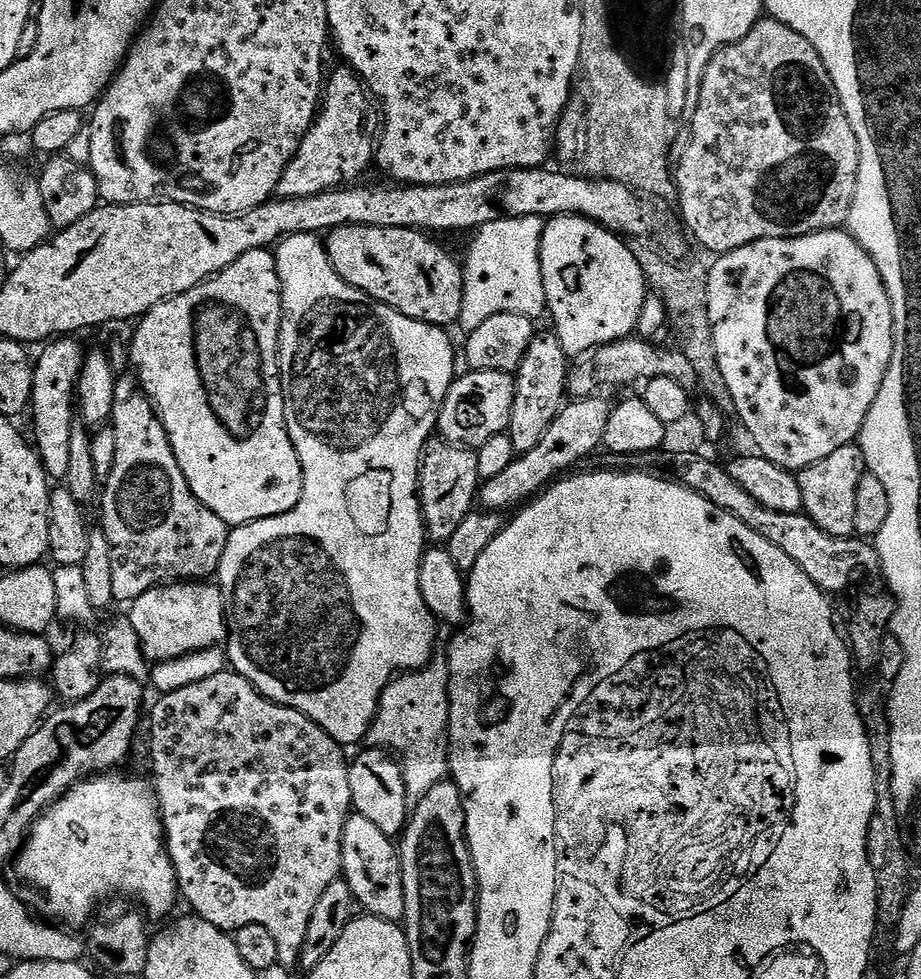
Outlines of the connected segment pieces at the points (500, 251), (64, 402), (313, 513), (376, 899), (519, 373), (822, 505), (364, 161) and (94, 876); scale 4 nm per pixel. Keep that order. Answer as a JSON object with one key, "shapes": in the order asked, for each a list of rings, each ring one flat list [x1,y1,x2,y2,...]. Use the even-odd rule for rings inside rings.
{"shapes":[[[527,216,490,222,475,229,471,237,472,245,468,248,468,261,465,259,462,264,464,293,462,314,458,321,461,333,478,330,478,326,494,318,494,314,522,314,533,318,545,315,548,303,540,265,544,225,545,221,541,217]],[[56,338,43,345,44,353,34,360,32,370,32,436,34,447,40,456,49,481,62,482,70,467,70,430,78,414,76,383,84,365,85,349,80,349,76,338]],[[298,234,297,236,286,236,279,244,275,245,274,255,276,257,276,273,280,279,280,301,282,302,282,314,280,315,280,381,282,382,282,394,284,395,284,417,286,418,288,433,294,442,300,465,304,471,304,485,302,486,302,498,298,502,298,506,294,506,286,514,271,516,265,520,255,520,249,524,242,524,233,527,228,533,226,554,222,554,222,562,220,563,220,571,218,573,218,587,220,593,224,596,227,663,230,665,231,671,249,680,265,698,272,700,276,704,298,710,306,718,310,718,318,726,322,726,322,730,326,730,326,734,333,736,341,746,349,746,348,744,356,744,359,740,363,741,367,737,368,729,371,728,373,720,376,719,376,712,380,709,382,694,391,680,396,679,397,676,405,672,414,672,418,668,424,668,438,648,438,645,436,645,438,621,426,606,426,602,422,602,422,590,418,586,418,570,426,551,424,519,420,513,420,461,424,455,424,448,427,446,428,441,433,439,434,433,437,431,440,419,440,406,444,403,446,394,450,390,453,380,458,375,458,369,456,369,458,352,457,349,456,352,452,349,452,340,447,336,449,333,445,329,435,328,432,324,427,324,414,318,406,318,398,310,394,310,385,304,379,304,371,296,358,291,354,286,350,286,344,281,334,270,332,259,328,257,325,241,319,235]],[[351,815,346,822,346,830,342,830,342,879,347,882,352,891,352,899,360,904,369,916,377,916,393,922,403,921,406,910,406,894,402,886,402,870,400,869,400,853,393,837,382,834,374,822,358,815]],[[537,331,514,373,516,393,506,434,512,443,512,451,516,454,534,450,534,446,542,442,546,430,550,430,550,422,558,418,560,409,564,407,569,395,570,357,562,350,562,342,558,342,555,331,547,331]],[[856,444,842,446,842,450,834,450,834,454,822,458,822,462,814,462,814,466,803,468,798,474,798,479,802,490,804,515,809,516,819,528,826,530,826,534,856,536,854,509,858,482,862,482,865,474,864,455]],[[347,66,339,67,327,73,316,119,278,182,276,190,283,199,310,198,351,185,373,163,382,127,381,109,370,99,360,77]],[[109,770,75,784,62,799,37,818,14,860,17,874,26,883,44,892,44,908,53,916,51,919,61,920,65,924,61,925,68,930,83,929,97,915,96,907,103,900,112,900,115,896,129,896,137,900,149,917,171,917,172,907,176,900,178,904,181,899,180,883,176,881,176,871,168,857,164,822,160,818,160,804,153,785,144,780,127,780,118,773]]]}

